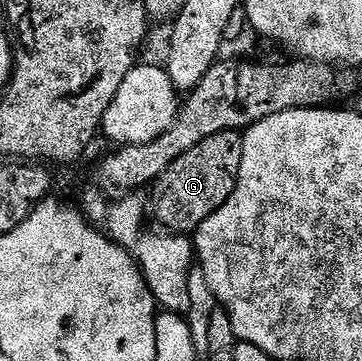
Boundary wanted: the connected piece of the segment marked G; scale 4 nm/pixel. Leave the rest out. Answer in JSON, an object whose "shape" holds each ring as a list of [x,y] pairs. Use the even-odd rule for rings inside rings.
{"shape":[[[221,131],[200,141],[200,145],[188,149],[182,157],[176,157],[176,161],[172,161],[172,165],[168,165],[168,169],[164,169],[164,173],[160,173],[160,177],[154,180],[149,188],[149,191],[151,190],[150,197],[148,196],[149,218],[153,221],[155,219],[158,223],[154,223],[168,232],[193,233],[197,231],[198,226],[209,215],[216,213],[216,209],[220,209],[220,205],[224,205],[224,201],[232,197],[238,184],[241,160],[242,135],[237,131]]]}

